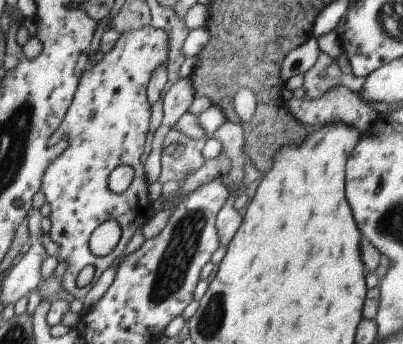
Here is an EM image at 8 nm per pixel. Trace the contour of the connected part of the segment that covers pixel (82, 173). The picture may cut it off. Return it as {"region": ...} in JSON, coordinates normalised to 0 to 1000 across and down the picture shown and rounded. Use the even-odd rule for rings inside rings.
{"region":[[[375,76],[298,102],[295,116],[268,154],[258,157],[251,180],[221,183],[213,206],[201,218],[191,262],[186,265],[176,308],[166,317],[151,366],[127,392],[124,424],[166,413],[164,433],[117,485],[104,544],[117,587],[112,616],[122,628],[129,660],[122,674],[124,695],[146,712],[141,759],[169,756],[166,799],[154,808],[156,831],[191,872],[208,875],[216,849],[246,814],[246,802],[280,756],[300,750],[305,727],[335,680],[335,669],[355,657],[390,613],[390,593],[375,587],[367,544],[385,512],[385,494],[357,477],[350,451],[357,445],[362,395],[382,366],[372,337],[375,302],[367,297],[365,253],[380,206],[400,186],[417,180],[422,148],[417,99],[404,87]],[[315,480],[335,497],[320,547],[308,561],[283,561],[266,535],[270,509],[288,483]],[[268,640],[288,640],[303,669],[293,712],[258,747],[243,747],[223,730],[221,701],[231,669]]]}

